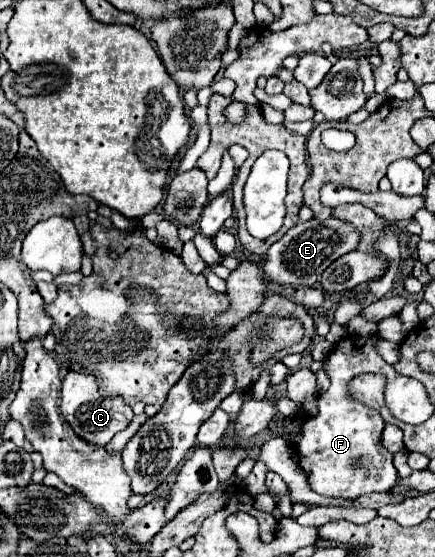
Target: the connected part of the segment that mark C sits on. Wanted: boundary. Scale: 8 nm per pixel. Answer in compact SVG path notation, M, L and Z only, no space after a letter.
M69 371L63 379L63 391L61 391L61 413L69 421L69 425L75 429L77 435L87 439L95 445L107 445L111 437L125 429L127 423L133 417L131 407L123 401L123 397L103 397L97 389L95 375Z

